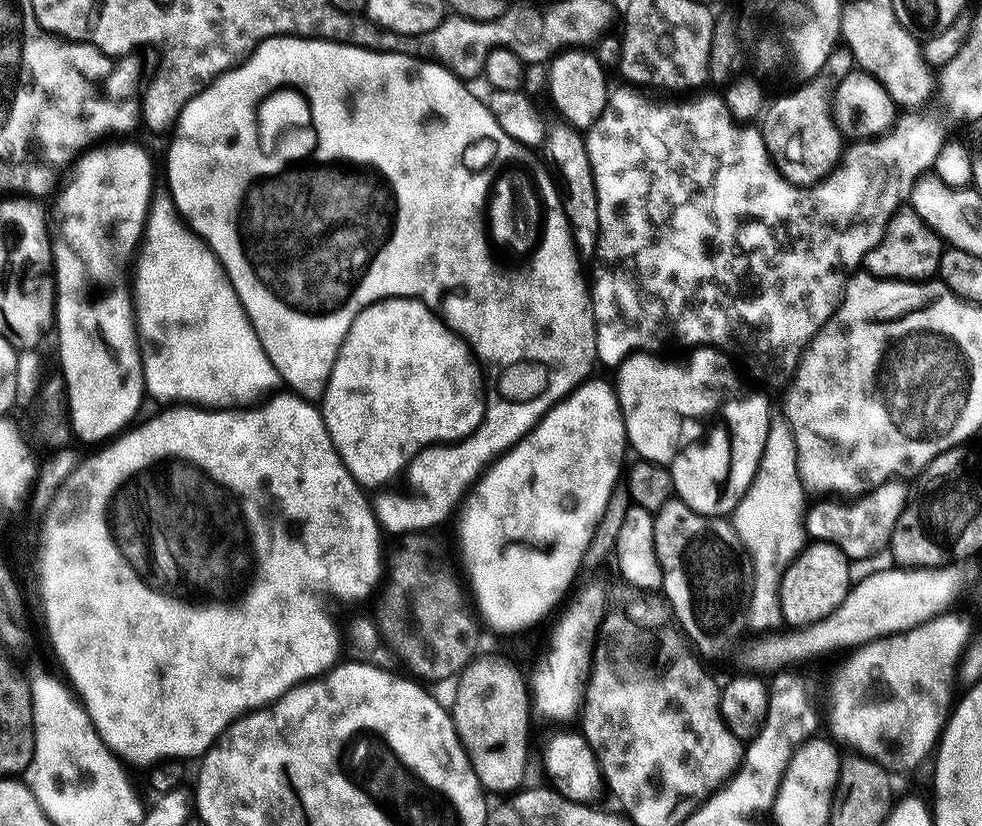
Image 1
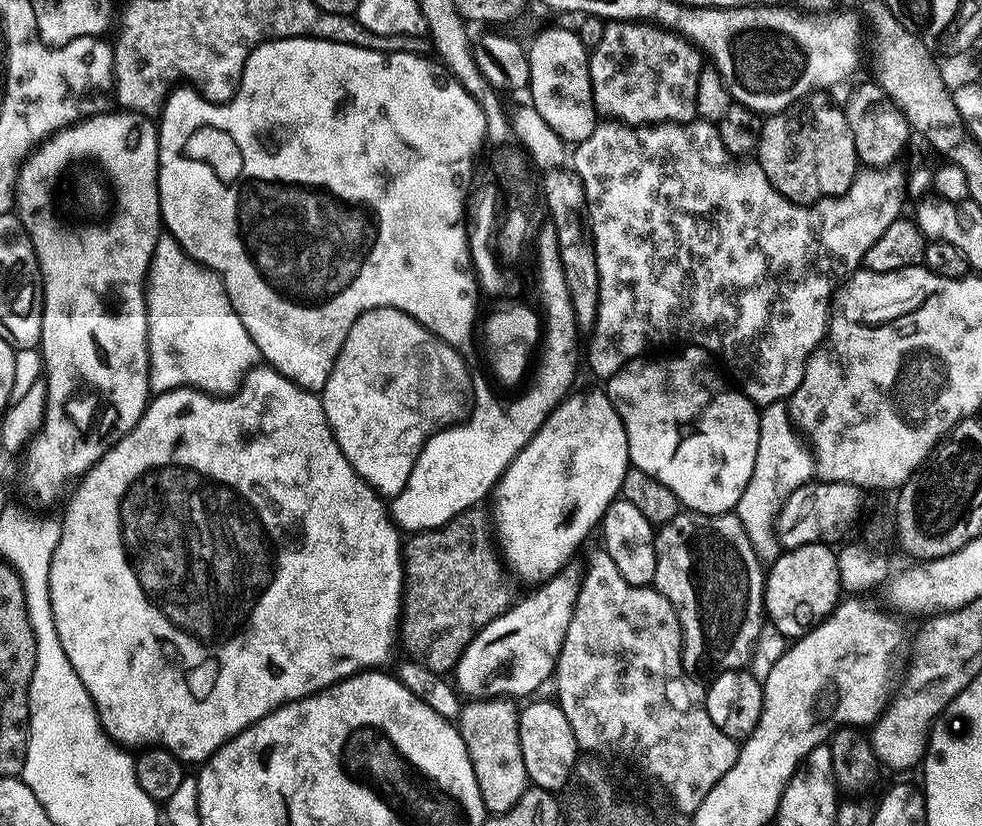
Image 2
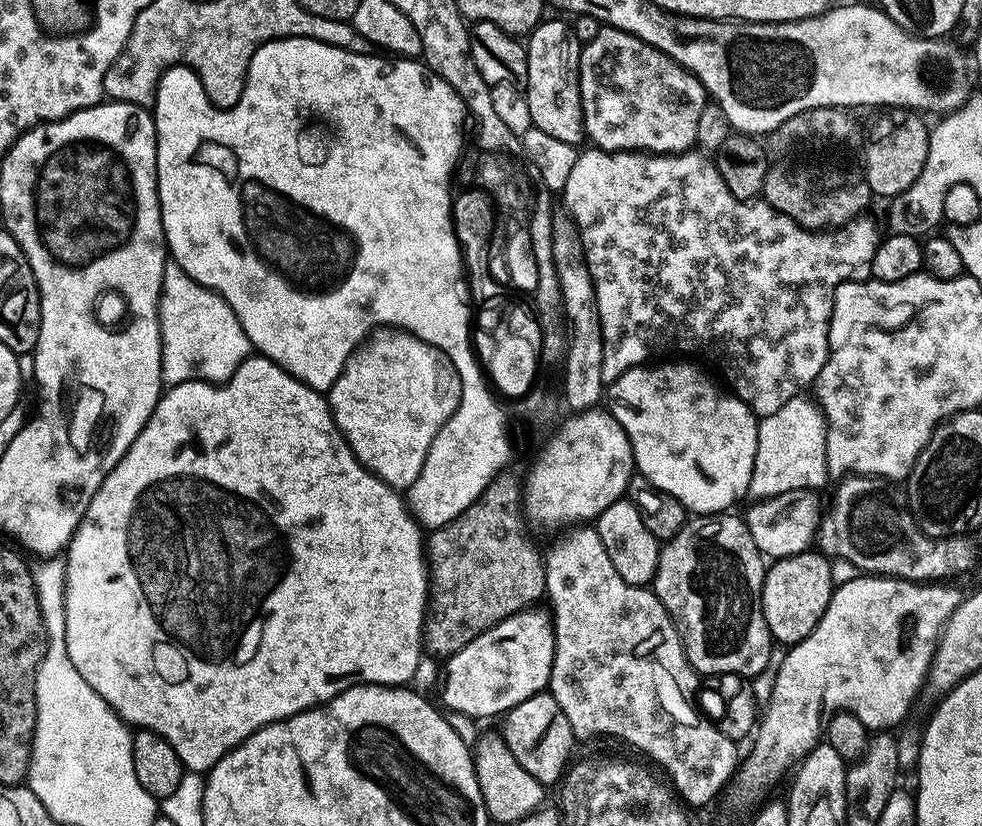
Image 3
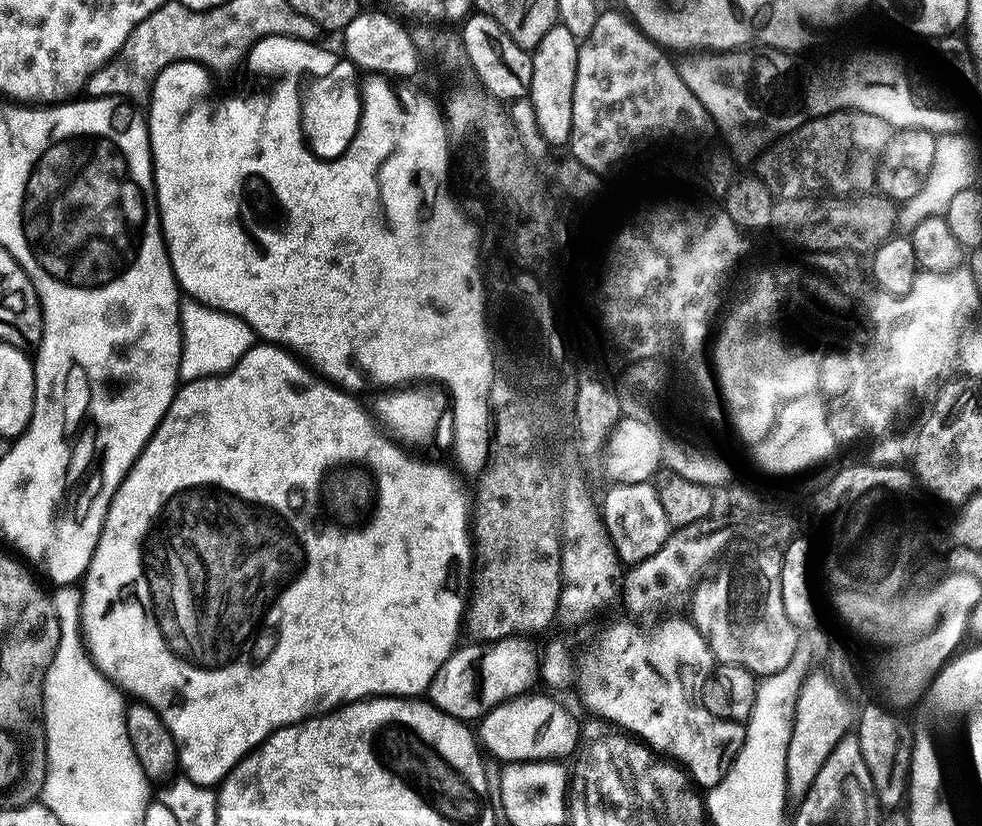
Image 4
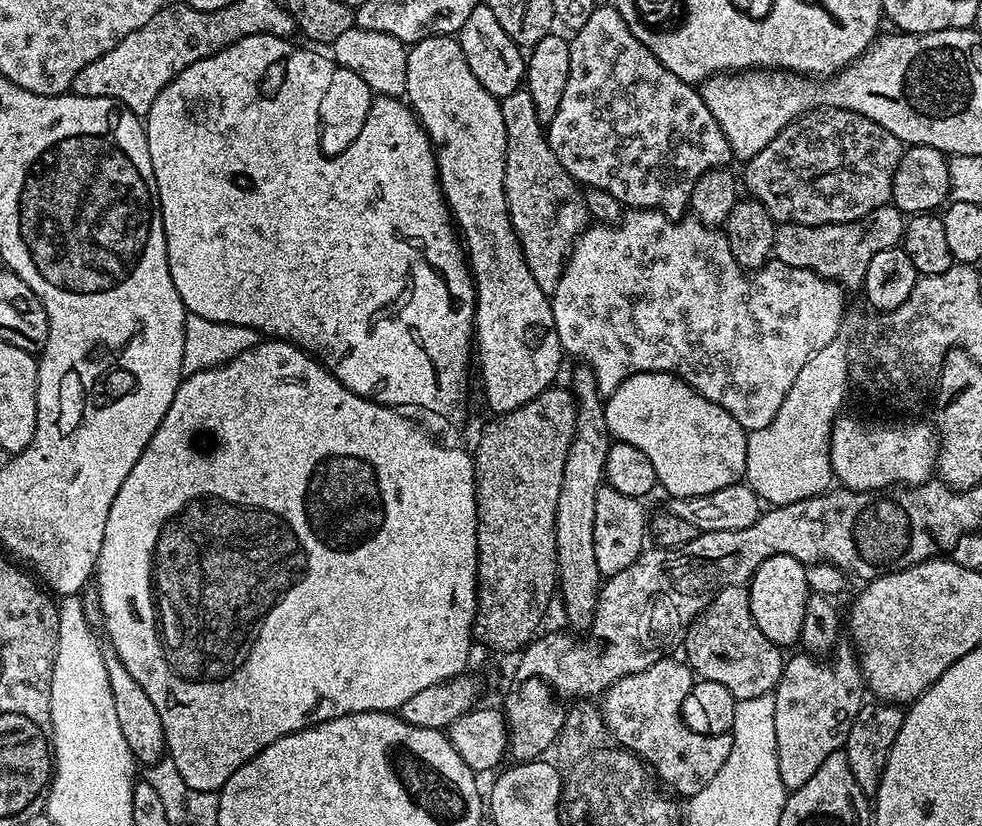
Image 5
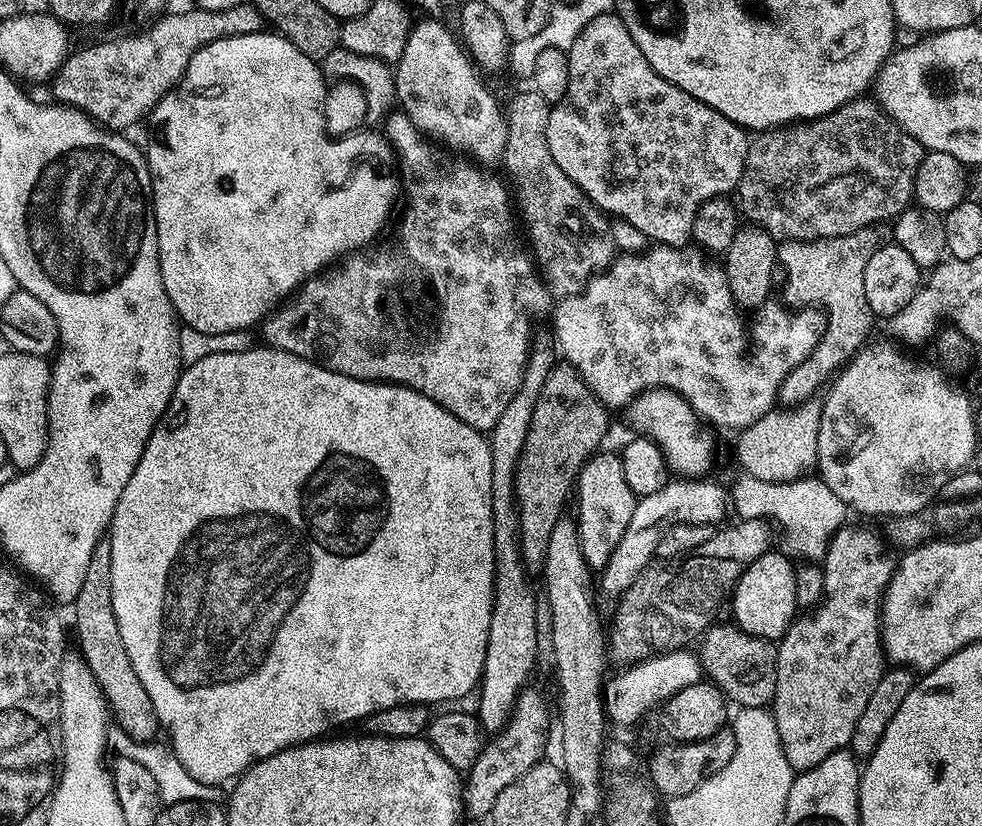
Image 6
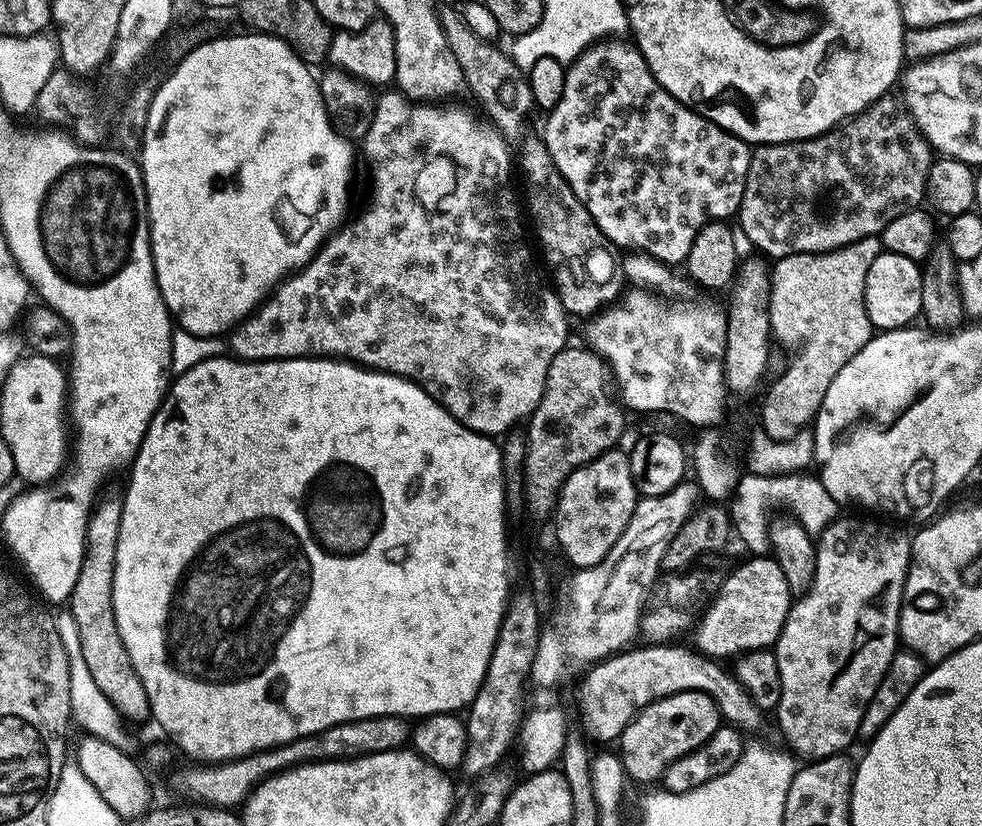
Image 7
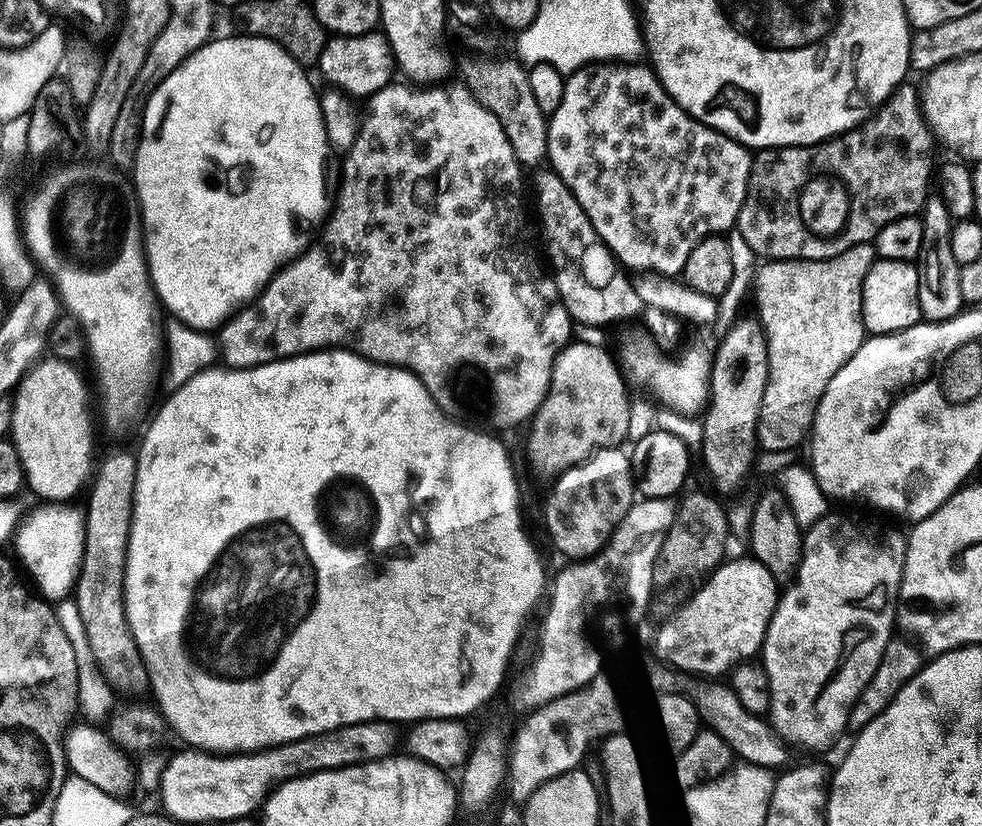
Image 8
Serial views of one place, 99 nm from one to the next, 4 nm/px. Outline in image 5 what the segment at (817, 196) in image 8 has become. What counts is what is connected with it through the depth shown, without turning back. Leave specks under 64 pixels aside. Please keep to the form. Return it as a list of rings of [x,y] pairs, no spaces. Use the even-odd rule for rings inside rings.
[[[818,108],[786,125],[754,158],[746,161],[742,184],[748,187],[747,195],[761,203],[777,225],[852,223],[891,201],[894,174],[904,150],[905,145],[890,130],[862,114],[841,108]]]

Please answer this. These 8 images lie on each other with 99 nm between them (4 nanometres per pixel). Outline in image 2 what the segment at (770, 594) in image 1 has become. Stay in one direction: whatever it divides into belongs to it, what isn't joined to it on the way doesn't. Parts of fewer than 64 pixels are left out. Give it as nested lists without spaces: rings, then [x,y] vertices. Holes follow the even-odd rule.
[[[783,400],[763,405],[759,409],[760,430],[758,432],[758,454],[754,458],[754,474],[742,490],[742,498],[734,509],[736,516],[744,524],[746,534],[761,561],[771,562],[781,553],[780,541],[774,535],[774,521],[781,508],[802,485],[814,476],[812,450],[792,421],[789,405]]]

